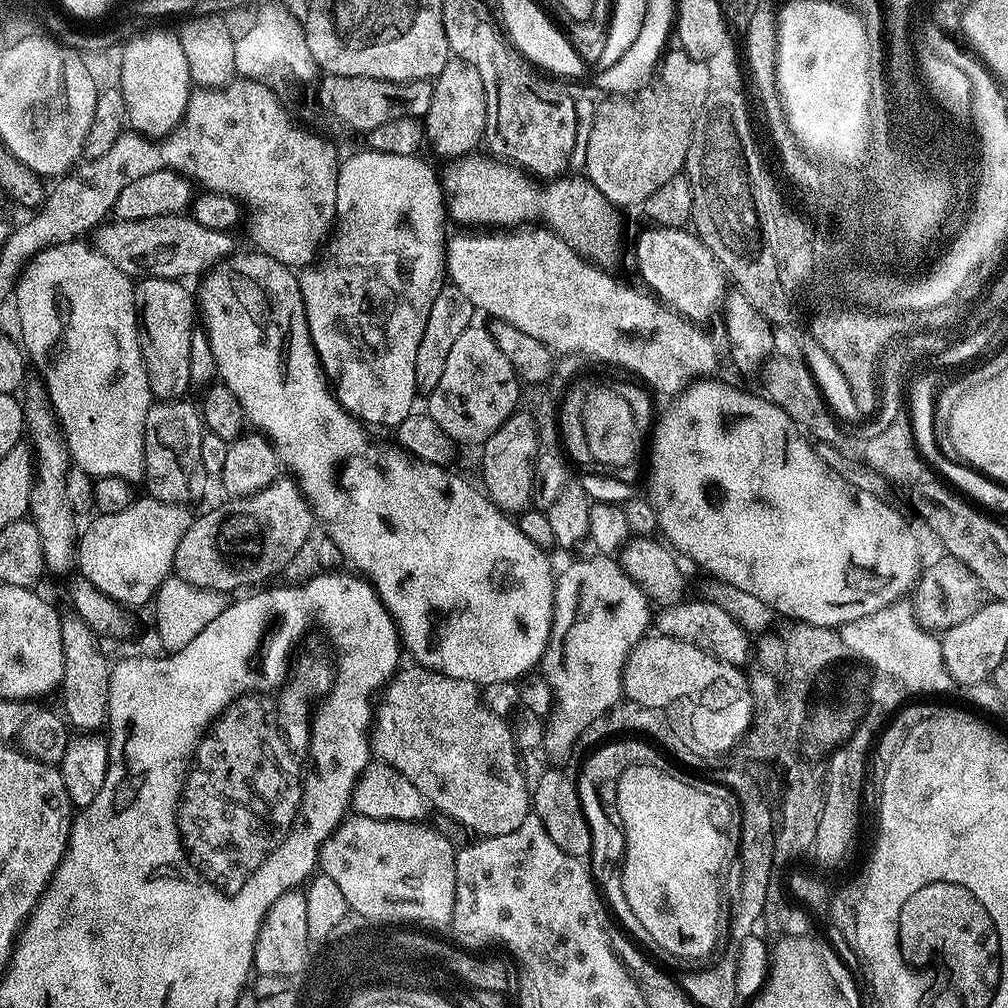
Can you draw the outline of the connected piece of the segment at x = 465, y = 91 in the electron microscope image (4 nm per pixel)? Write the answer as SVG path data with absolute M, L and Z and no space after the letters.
M449 58L434 78L434 102L426 117L426 140L445 156L467 156L484 139L486 126L486 90L475 64L468 58Z

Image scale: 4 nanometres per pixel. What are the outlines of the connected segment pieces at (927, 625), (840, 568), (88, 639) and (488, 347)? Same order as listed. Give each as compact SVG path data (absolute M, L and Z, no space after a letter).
M947 554L940 557L919 573L914 584L916 597L910 600L916 621L925 632L931 634L943 634L949 628L966 622L968 618L979 611L982 605L982 585L978 577L968 569L962 561Z
M696 378L691 381L675 397L676 400L664 413L659 413L658 419L655 421L654 427L651 429L650 437L652 436L652 453L648 456L648 492L646 491L646 499L649 504L652 505L653 512L656 513L656 523L659 531L664 531L663 539L667 541L669 545L685 561L693 560L698 567L704 572L709 572L709 577L721 580L723 584L729 584L730 586L738 586L738 590L746 590L746 594L754 594L754 598L762 598L762 602L766 602L770 605L773 613L779 614L780 612L784 616L789 616L792 620L801 620L801 625L807 626L812 625L814 627L830 627L837 629L841 625L845 625L849 620L857 620L862 618L866 614L874 614L874 610L882 610L886 606L897 603L901 599L900 596L904 591L913 587L914 581L918 576L918 567L916 568L916 548L912 545L912 536L908 533L908 528L904 525L904 520L887 504L884 498L875 496L872 493L867 493L866 490L856 489L850 482L844 481L841 476L835 472L834 469L830 469L824 464L822 458L818 456L813 448L813 441L809 439L807 435L801 430L801 428L795 424L790 418L790 414L786 414L786 410L782 410L778 405L773 404L771 400L765 398L763 395L757 394L755 396L752 392L743 392L740 388L735 388L732 384L727 384L724 380L712 380L716 378Z
M77 614L61 615L62 654L64 655L64 712L67 723L76 730L101 729L108 718L108 679L112 677L110 659L104 653L101 637Z
M473 326L462 330L461 336L454 342L450 355L446 358L446 370L442 373L438 386L434 386L434 390L427 393L426 400L426 415L434 418L434 422L438 422L438 426L442 426L442 430L446 430L446 434L450 434L450 438L454 438L457 445L480 446L517 411L522 400L522 381L513 370L512 363L502 354L502 350L498 350L492 337L488 335L487 327Z

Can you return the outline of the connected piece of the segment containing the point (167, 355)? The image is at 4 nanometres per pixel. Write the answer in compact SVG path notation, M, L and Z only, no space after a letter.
M147 277L139 285L138 323L140 325L140 349L148 385L157 401L174 401L189 395L193 387L190 378L190 346L194 323L198 316L198 304L183 288L180 280Z

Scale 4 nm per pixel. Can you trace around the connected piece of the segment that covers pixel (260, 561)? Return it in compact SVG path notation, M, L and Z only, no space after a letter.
M276 479L269 488L263 488L250 497L233 499L229 508L212 508L205 516L198 517L196 521L193 519L187 525L189 528L179 533L174 544L172 566L177 579L184 580L193 588L211 588L214 592L232 594L235 588L244 588L247 584L263 585L260 584L263 580L282 571L303 550L314 525L312 511L300 493L299 485L295 479L284 479Z

